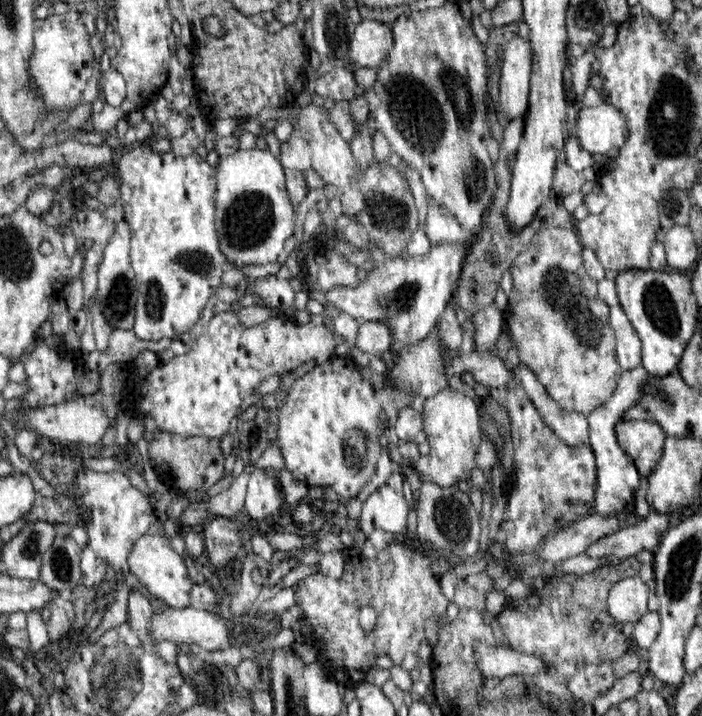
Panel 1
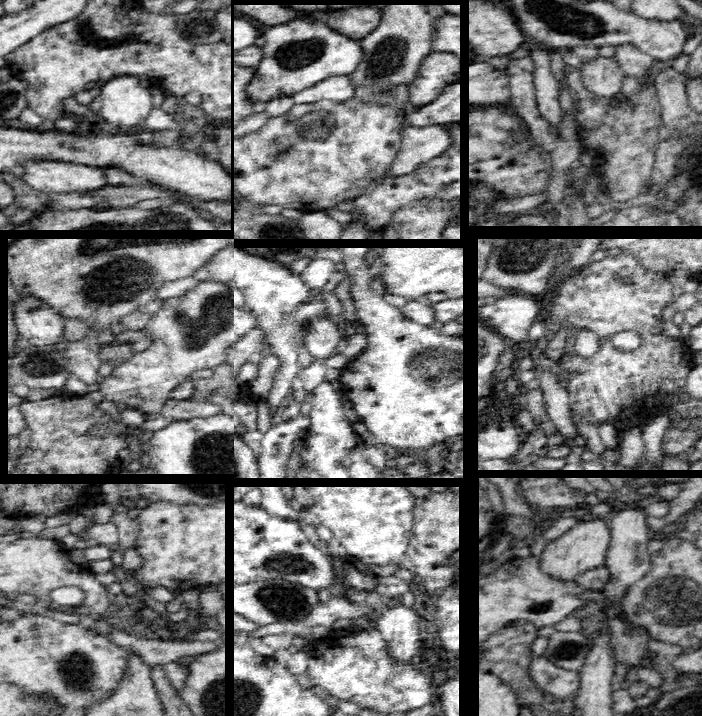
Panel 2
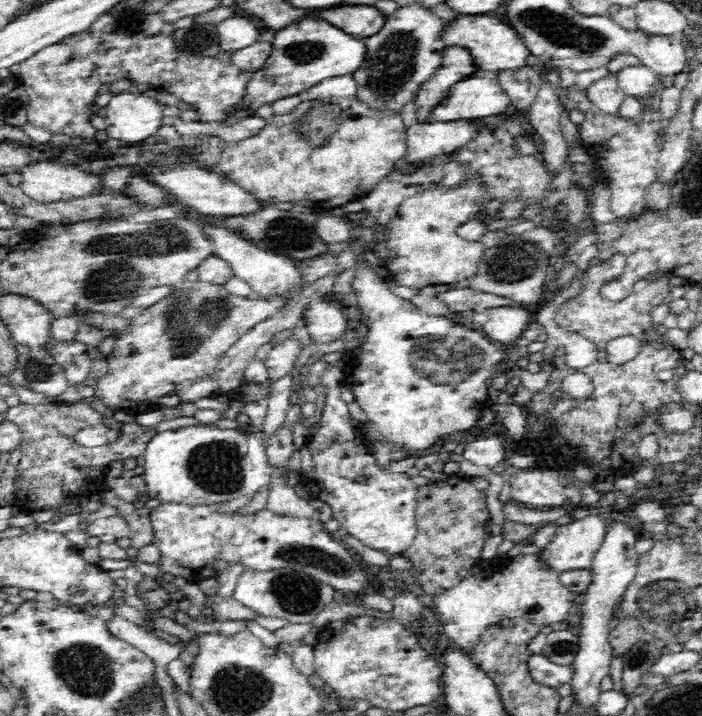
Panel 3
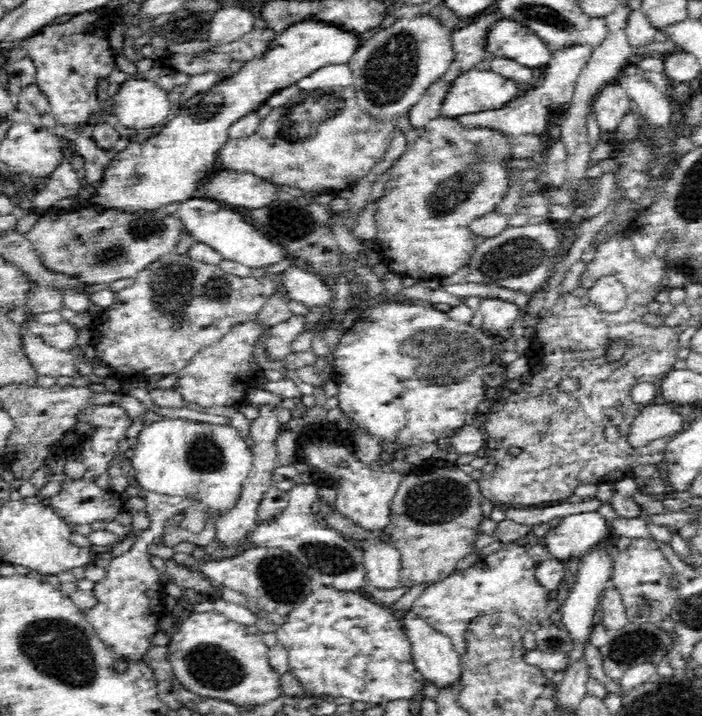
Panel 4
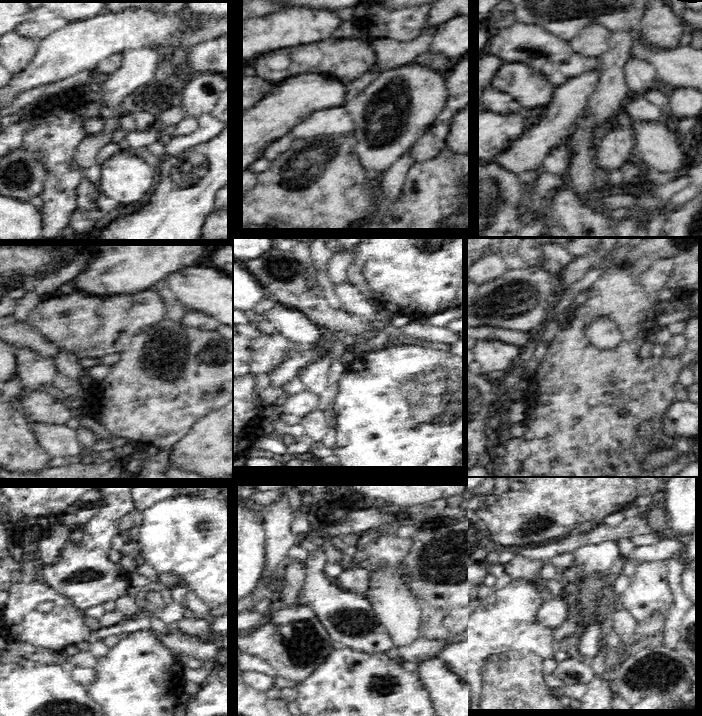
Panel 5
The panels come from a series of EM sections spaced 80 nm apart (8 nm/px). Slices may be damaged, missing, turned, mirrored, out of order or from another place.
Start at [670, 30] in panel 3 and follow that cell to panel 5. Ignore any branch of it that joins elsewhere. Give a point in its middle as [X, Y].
[659, 26]

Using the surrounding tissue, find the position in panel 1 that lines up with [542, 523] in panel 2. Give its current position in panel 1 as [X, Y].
[190, 541]

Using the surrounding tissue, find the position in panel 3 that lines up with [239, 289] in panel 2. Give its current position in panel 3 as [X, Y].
[244, 280]

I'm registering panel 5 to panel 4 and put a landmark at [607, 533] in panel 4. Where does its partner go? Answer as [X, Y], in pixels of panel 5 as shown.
[613, 563]

